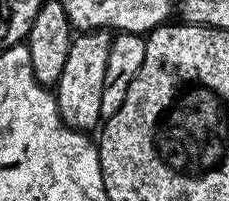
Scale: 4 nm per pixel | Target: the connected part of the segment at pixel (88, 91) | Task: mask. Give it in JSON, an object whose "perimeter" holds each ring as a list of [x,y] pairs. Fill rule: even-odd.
{"perimeter":[[[83,31],[72,40],[69,55],[59,80],[53,86],[55,102],[61,119],[78,133],[98,130],[104,120],[101,115],[101,87],[105,87],[105,63],[109,63],[112,34],[107,31]]]}

